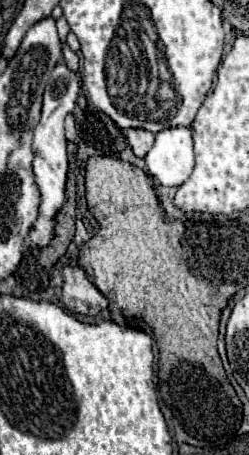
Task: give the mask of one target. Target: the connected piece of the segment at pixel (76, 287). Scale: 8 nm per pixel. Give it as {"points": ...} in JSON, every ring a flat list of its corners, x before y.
{"points":[[64,267,64,287,62,287,62,303,68,311,94,317,108,309,108,299,96,289,96,285,88,279,82,267]]}

